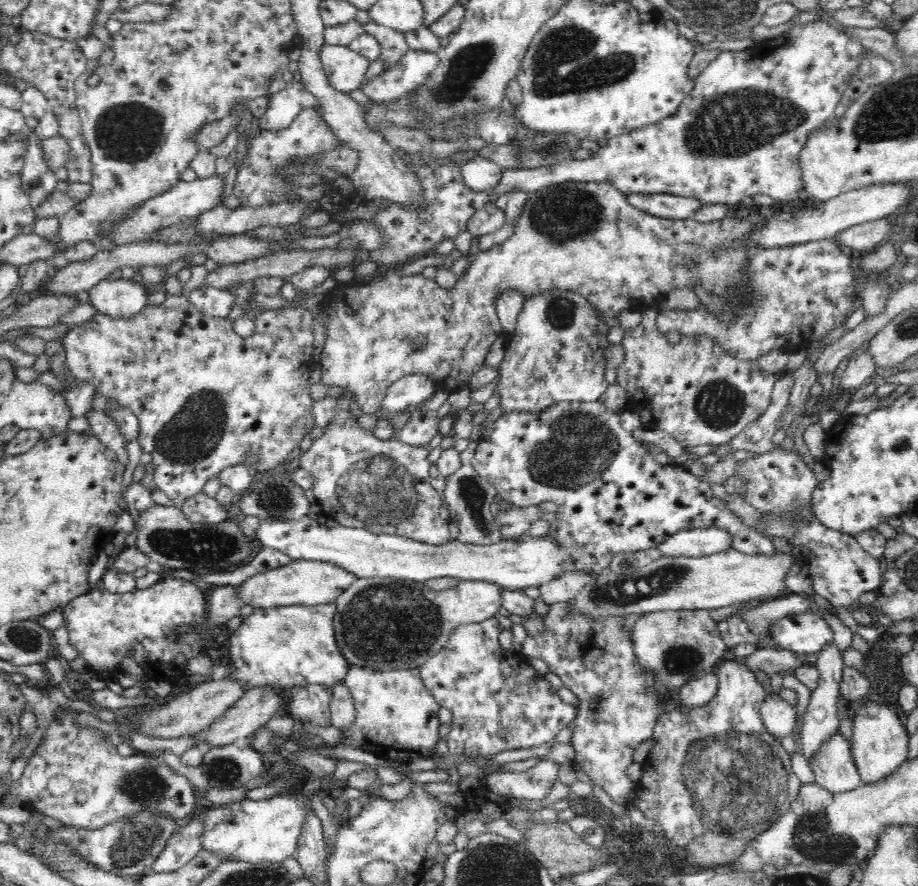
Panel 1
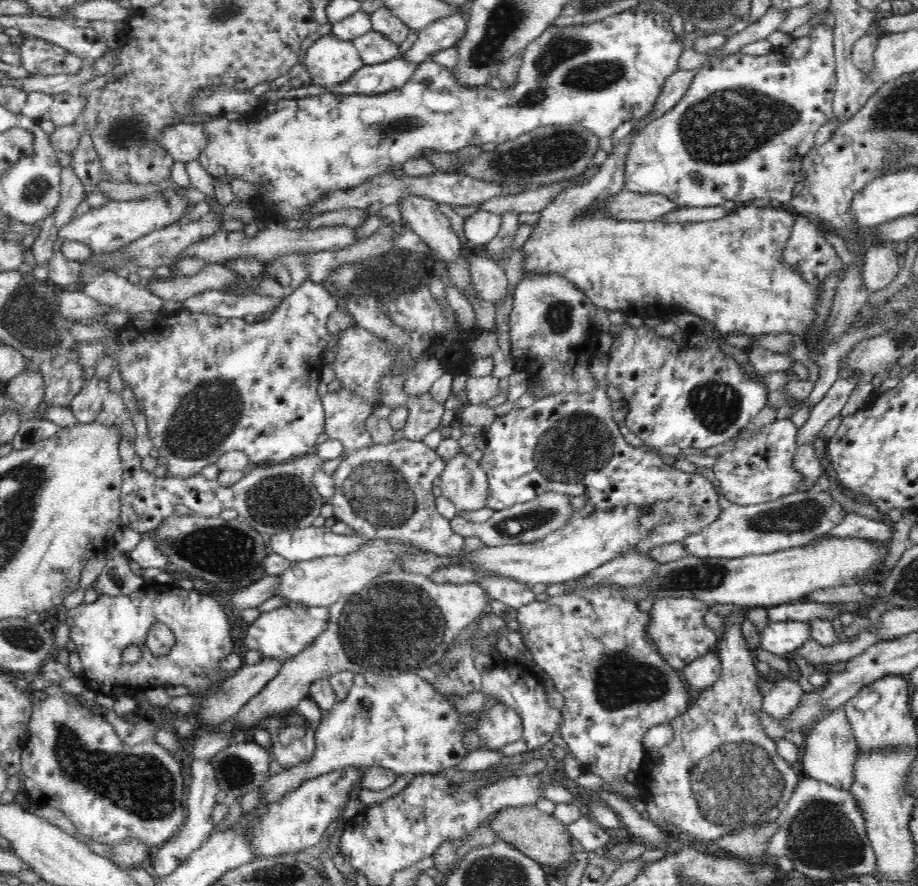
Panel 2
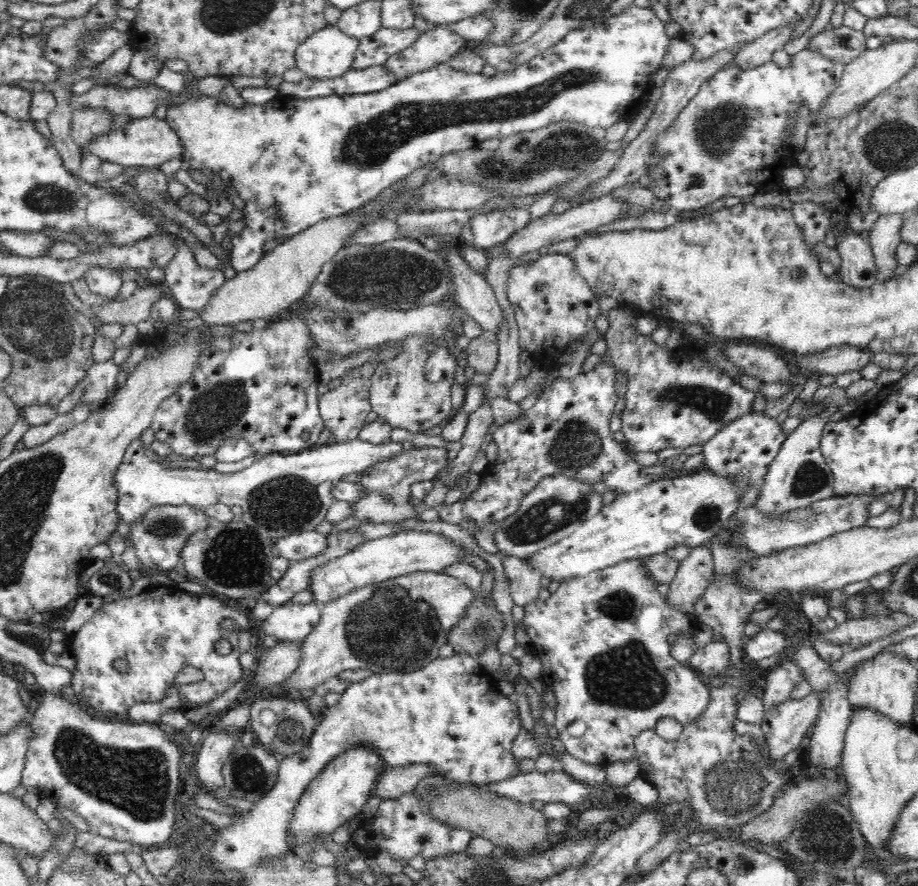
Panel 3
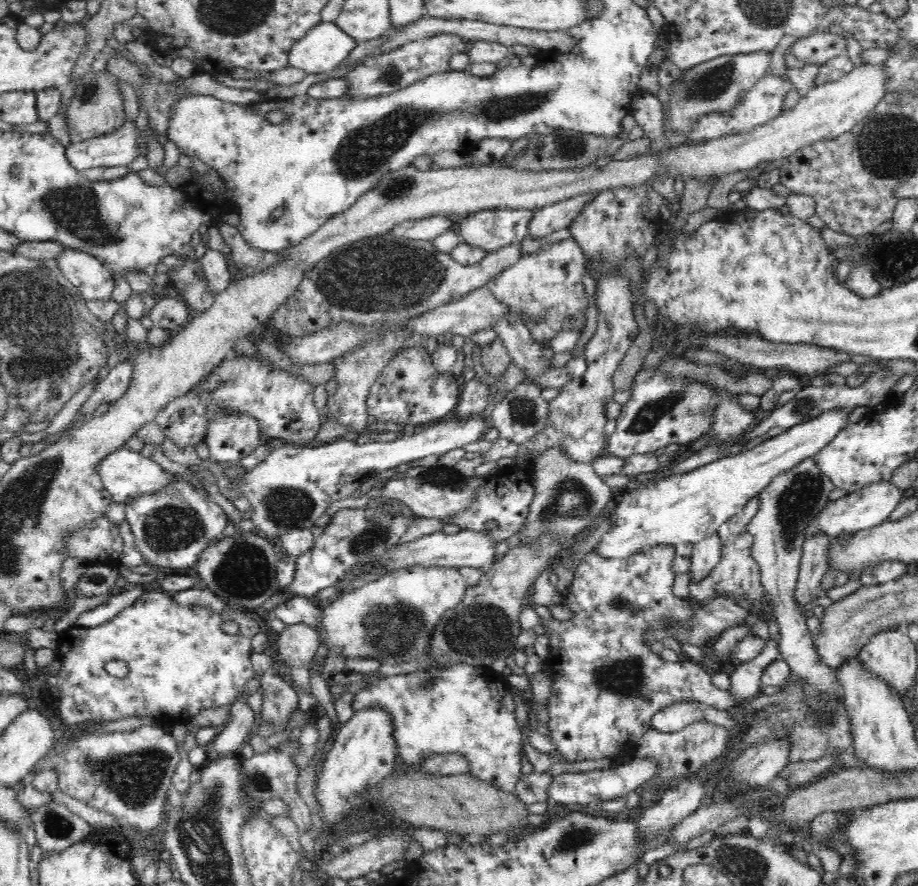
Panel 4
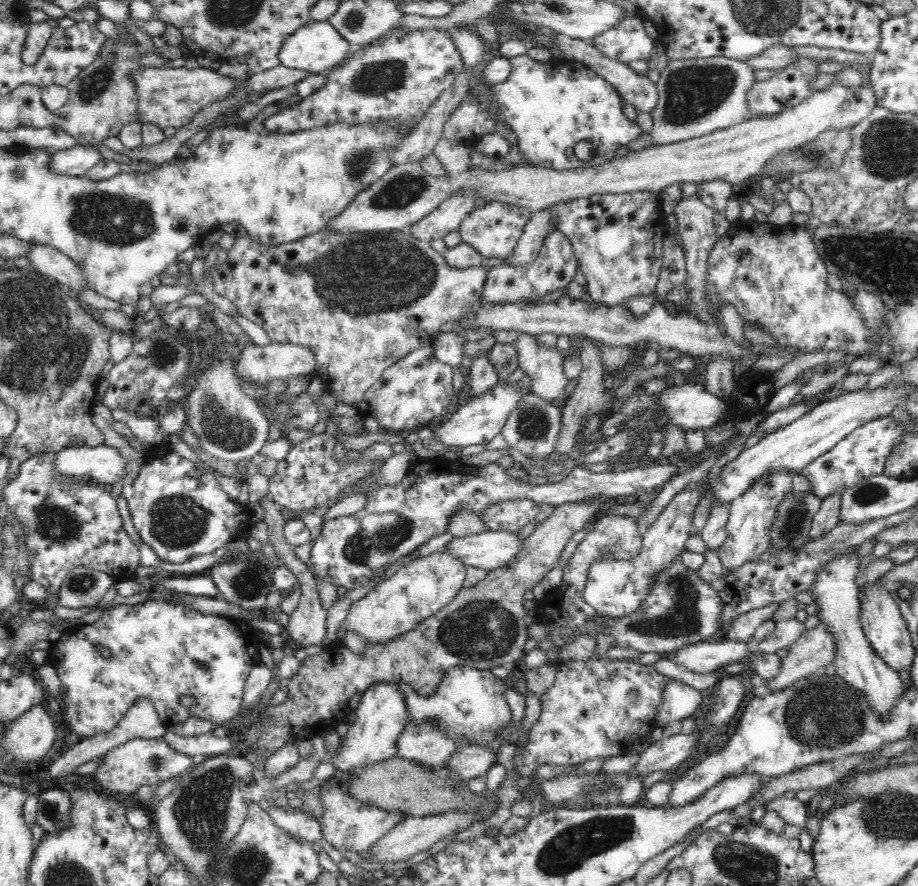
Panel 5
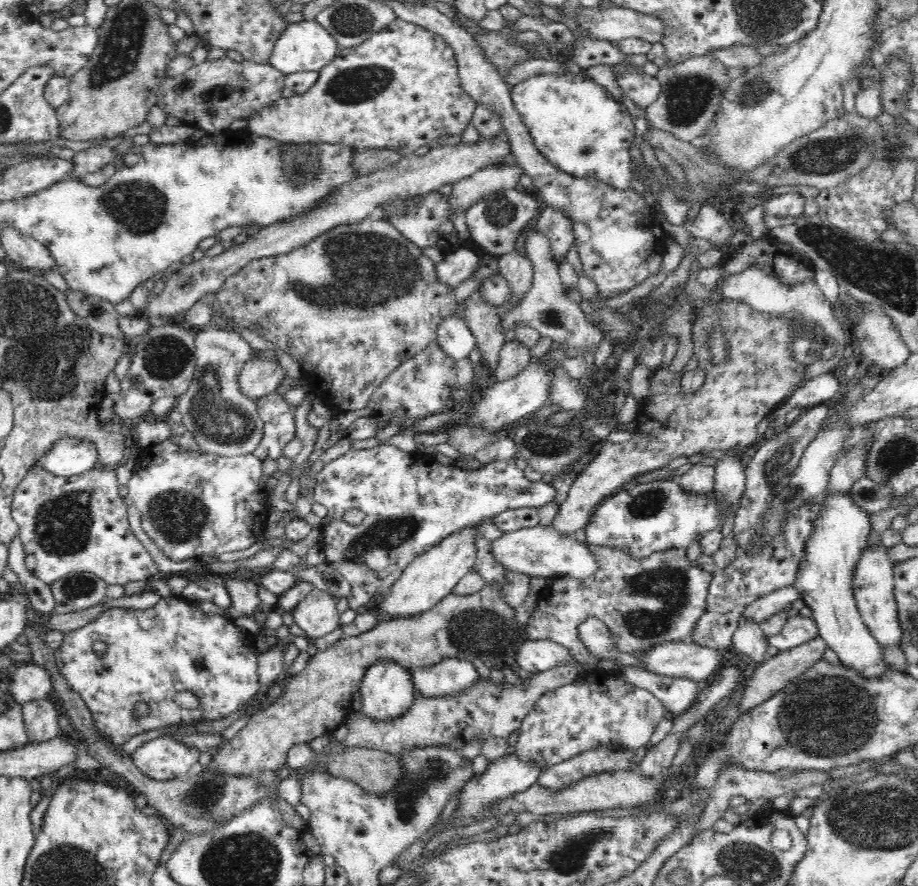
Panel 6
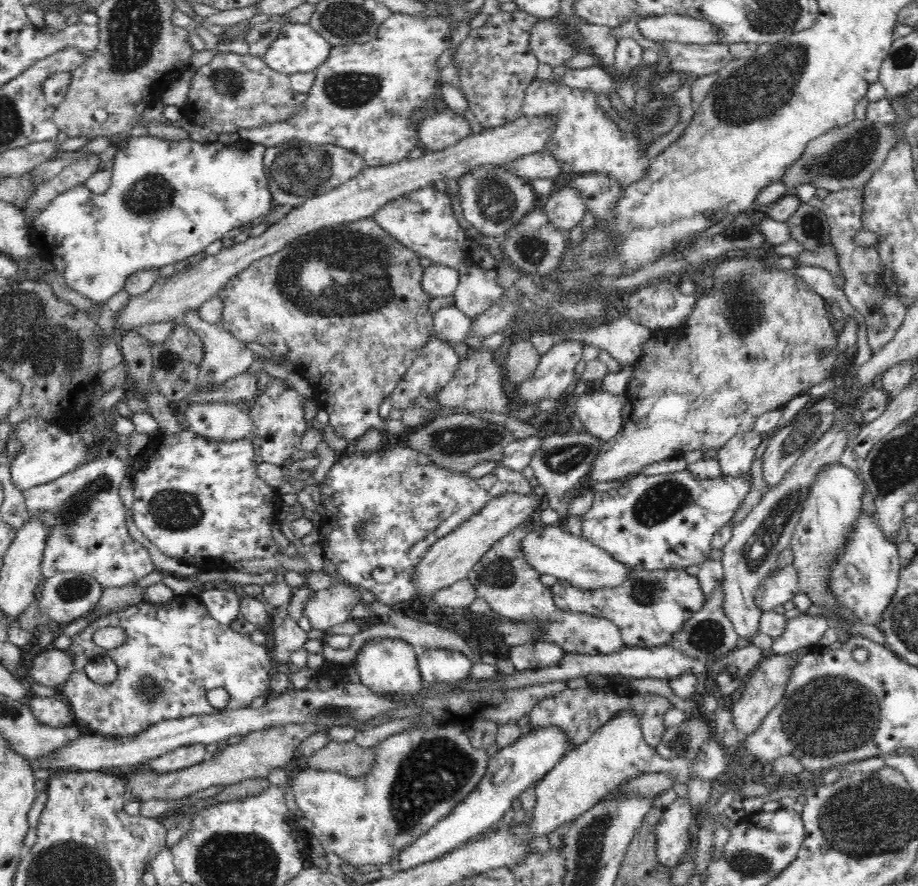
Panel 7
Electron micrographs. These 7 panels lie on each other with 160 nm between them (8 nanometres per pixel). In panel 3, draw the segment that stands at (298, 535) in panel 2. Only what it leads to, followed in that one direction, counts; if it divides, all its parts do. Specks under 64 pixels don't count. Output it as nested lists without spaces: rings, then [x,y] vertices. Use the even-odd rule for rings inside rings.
[[[315,530],[274,541],[276,555],[295,562],[322,554],[326,546],[327,536]]]

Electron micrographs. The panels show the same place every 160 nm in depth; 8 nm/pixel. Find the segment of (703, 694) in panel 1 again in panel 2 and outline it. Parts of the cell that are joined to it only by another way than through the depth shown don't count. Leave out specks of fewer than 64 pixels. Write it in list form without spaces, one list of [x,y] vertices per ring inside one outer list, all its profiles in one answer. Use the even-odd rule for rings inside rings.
[[[713,651],[706,653],[704,657],[694,658],[689,665],[683,668],[681,673],[692,688],[705,691],[720,679],[722,669],[719,654],[717,651]]]

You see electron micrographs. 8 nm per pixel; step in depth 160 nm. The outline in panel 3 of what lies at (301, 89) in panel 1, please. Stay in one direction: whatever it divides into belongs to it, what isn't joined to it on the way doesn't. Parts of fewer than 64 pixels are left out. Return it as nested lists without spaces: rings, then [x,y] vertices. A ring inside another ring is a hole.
[[[629,4],[622,12],[607,18],[606,22],[586,28],[574,28],[558,44],[550,47],[550,50],[536,56],[531,62],[518,66],[514,71],[497,71],[494,76],[486,76],[482,73],[474,74],[455,70],[450,62],[446,62],[431,70],[418,71],[408,78],[399,80],[384,90],[368,94],[350,94],[344,96],[332,95],[310,99],[300,99],[288,95],[278,94],[266,104],[244,104],[241,107],[232,107],[220,101],[218,96],[205,96],[193,92],[192,87],[184,87],[178,94],[180,100],[167,106],[165,121],[170,125],[170,130],[178,135],[178,141],[182,145],[181,160],[189,162],[191,168],[210,168],[214,174],[219,175],[236,190],[237,195],[244,201],[243,217],[245,226],[238,236],[233,236],[233,250],[229,263],[229,273],[245,271],[253,267],[265,254],[264,245],[272,240],[287,240],[291,236],[314,226],[317,222],[340,216],[350,210],[362,208],[370,201],[378,198],[386,188],[392,184],[410,176],[414,170],[424,167],[425,164],[435,163],[442,156],[459,150],[477,148],[478,144],[489,138],[506,138],[519,132],[546,128],[550,124],[560,121],[572,121],[590,128],[606,129],[612,124],[628,123],[642,109],[648,106],[649,96],[653,91],[654,77],[661,70],[662,59],[666,54],[669,36],[662,20],[649,8],[638,8]]]

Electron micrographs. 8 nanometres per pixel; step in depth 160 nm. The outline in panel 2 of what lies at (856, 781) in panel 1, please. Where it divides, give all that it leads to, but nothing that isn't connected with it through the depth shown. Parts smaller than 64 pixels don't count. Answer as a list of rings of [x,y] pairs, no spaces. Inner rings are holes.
[[[838,707],[836,710],[828,712],[822,716],[814,726],[810,728],[806,738],[806,751],[799,768],[802,776],[820,780],[835,786],[839,789],[848,790],[850,784],[854,782],[854,758],[856,750],[859,750],[855,741],[851,724],[847,719],[845,707]]]

